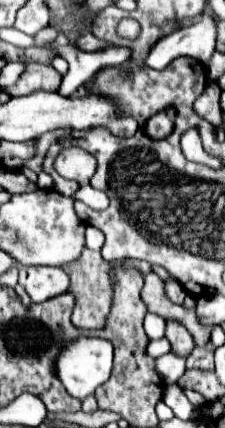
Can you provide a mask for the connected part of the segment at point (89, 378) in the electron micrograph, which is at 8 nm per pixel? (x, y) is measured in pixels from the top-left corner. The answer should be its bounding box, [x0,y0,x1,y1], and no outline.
[54,337,112,399]

